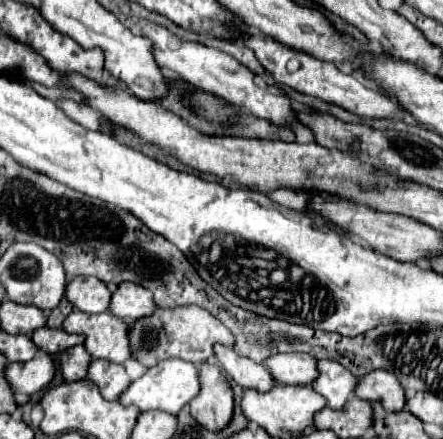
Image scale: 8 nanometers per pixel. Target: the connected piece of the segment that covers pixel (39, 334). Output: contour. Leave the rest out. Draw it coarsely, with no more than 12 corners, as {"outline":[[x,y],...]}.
{"outline":[[51,327],[35,329],[33,343],[49,355],[81,345],[85,337]]}

